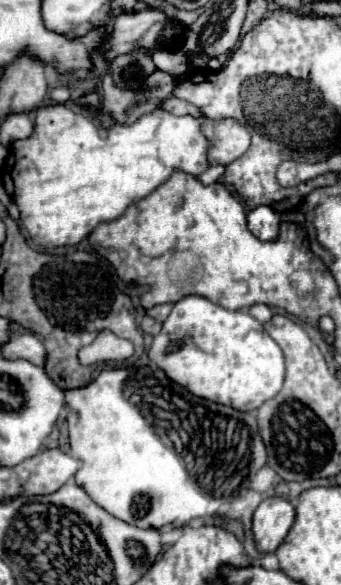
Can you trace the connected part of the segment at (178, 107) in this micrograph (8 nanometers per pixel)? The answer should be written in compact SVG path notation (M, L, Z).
M170 98L170 100L166 100L166 102L162 104L162 108L164 108L164 110L168 110L168 112L172 112L172 114L176 114L176 116L182 116L182 114L198 116L198 114L200 114L196 106L190 106L188 102L178 100L178 98Z

